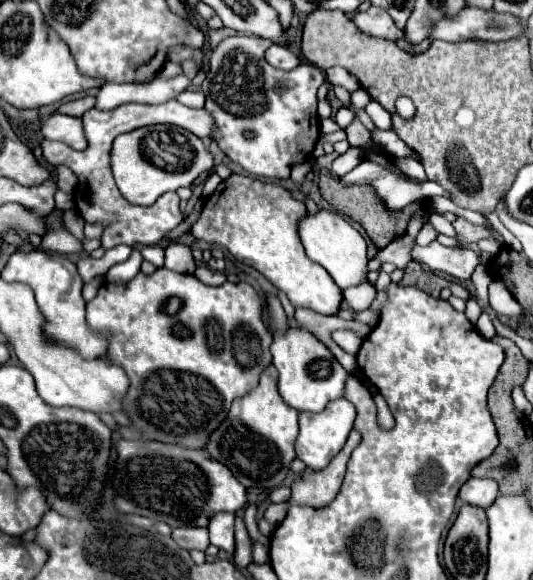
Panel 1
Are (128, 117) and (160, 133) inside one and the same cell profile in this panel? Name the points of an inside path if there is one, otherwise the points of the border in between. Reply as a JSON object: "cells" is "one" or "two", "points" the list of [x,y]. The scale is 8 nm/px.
{"cells":"two","points":[[112,170],[111,150],[115,138],[137,128],[165,123],[185,127],[189,132],[202,139]]}

